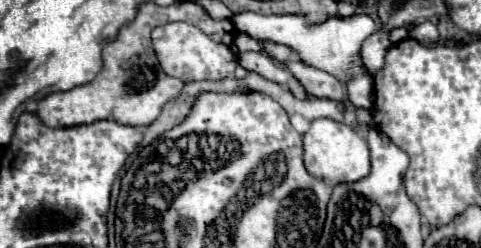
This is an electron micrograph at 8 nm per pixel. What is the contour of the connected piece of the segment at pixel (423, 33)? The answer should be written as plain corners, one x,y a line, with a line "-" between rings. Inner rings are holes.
424,20
424,22
416,24
416,28
412,28
412,30
410,30
410,36
412,36
414,40
418,40
420,44
438,42
438,28
436,28
432,22

